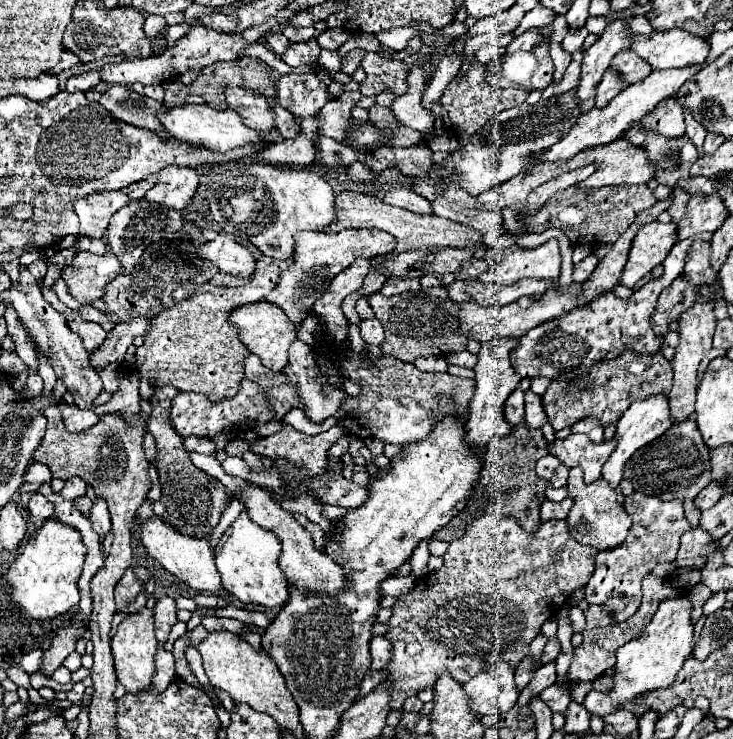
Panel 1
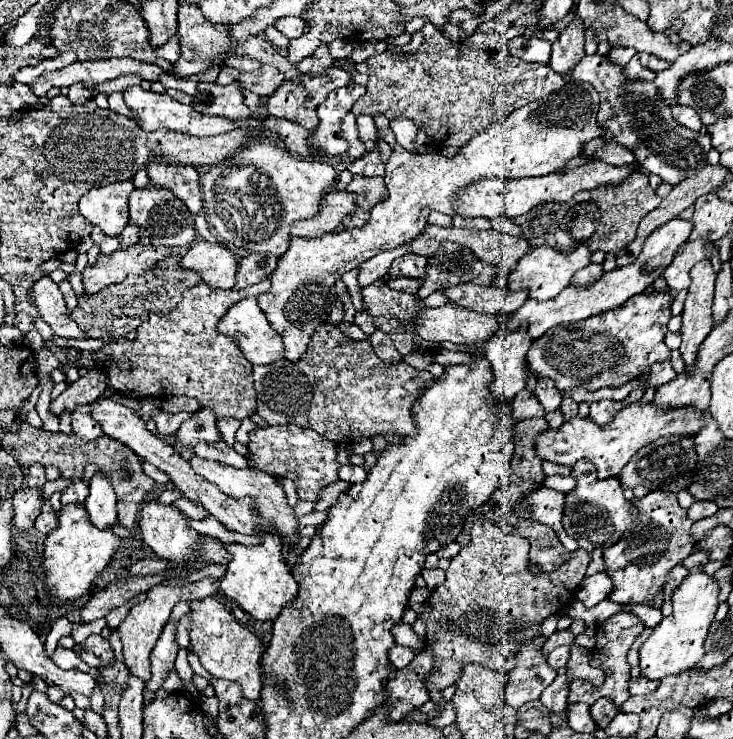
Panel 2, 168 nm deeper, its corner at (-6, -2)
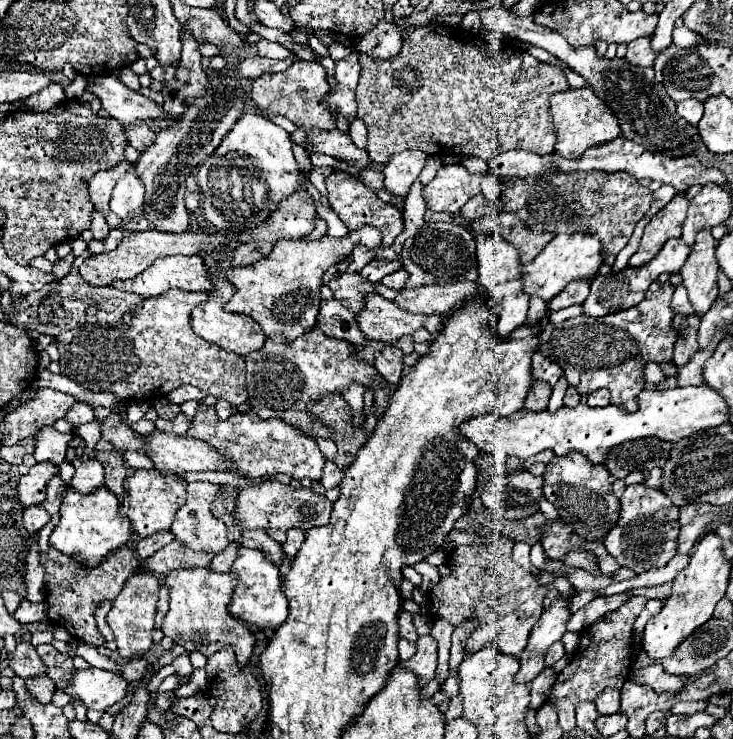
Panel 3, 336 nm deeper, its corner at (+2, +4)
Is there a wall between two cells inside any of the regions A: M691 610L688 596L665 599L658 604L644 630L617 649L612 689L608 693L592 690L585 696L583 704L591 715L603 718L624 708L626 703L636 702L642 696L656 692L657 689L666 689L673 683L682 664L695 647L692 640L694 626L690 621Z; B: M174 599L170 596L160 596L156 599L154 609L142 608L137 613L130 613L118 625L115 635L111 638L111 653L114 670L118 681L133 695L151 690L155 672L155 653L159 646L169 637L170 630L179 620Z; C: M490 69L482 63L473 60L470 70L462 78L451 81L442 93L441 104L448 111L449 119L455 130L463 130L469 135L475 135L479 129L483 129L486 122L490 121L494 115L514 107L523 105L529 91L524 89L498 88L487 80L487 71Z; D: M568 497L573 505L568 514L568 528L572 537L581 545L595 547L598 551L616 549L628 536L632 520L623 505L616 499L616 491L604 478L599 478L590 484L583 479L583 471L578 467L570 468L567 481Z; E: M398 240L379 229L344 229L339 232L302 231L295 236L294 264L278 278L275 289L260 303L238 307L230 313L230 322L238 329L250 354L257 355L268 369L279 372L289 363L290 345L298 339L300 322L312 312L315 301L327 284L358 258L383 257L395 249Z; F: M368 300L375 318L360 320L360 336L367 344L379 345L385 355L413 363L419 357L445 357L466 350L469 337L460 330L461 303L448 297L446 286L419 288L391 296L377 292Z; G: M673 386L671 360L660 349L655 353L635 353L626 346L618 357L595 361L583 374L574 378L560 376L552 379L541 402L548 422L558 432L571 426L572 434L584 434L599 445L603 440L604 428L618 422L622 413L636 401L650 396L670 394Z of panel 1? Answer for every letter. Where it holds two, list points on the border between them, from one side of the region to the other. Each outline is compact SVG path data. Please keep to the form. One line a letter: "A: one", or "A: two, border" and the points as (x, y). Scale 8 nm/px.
A: one
B: two, border (153, 610), (154, 634), (159, 645)
C: one
D: one
E: two, border (265, 300), (276, 304), (291, 320), (299, 322)
F: two, border (375, 318), (381, 323), (384, 333), (380, 345)
G: two, border (571, 426), (576, 421), (591, 416), (595, 417), (603, 428)

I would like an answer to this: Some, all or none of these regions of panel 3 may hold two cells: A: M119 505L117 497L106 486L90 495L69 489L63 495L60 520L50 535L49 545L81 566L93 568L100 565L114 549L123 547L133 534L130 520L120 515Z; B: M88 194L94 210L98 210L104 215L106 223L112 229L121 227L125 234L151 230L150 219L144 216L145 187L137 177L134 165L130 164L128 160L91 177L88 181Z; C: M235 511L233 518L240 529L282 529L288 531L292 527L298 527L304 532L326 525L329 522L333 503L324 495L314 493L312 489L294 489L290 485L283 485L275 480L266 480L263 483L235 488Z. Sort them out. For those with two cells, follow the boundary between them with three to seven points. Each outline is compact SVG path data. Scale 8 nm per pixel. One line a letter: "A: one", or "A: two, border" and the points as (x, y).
A: one
B: two, border (133, 169), (130, 169), (117, 181), (110, 195), (109, 208), (120, 220), (121, 226)
C: one

